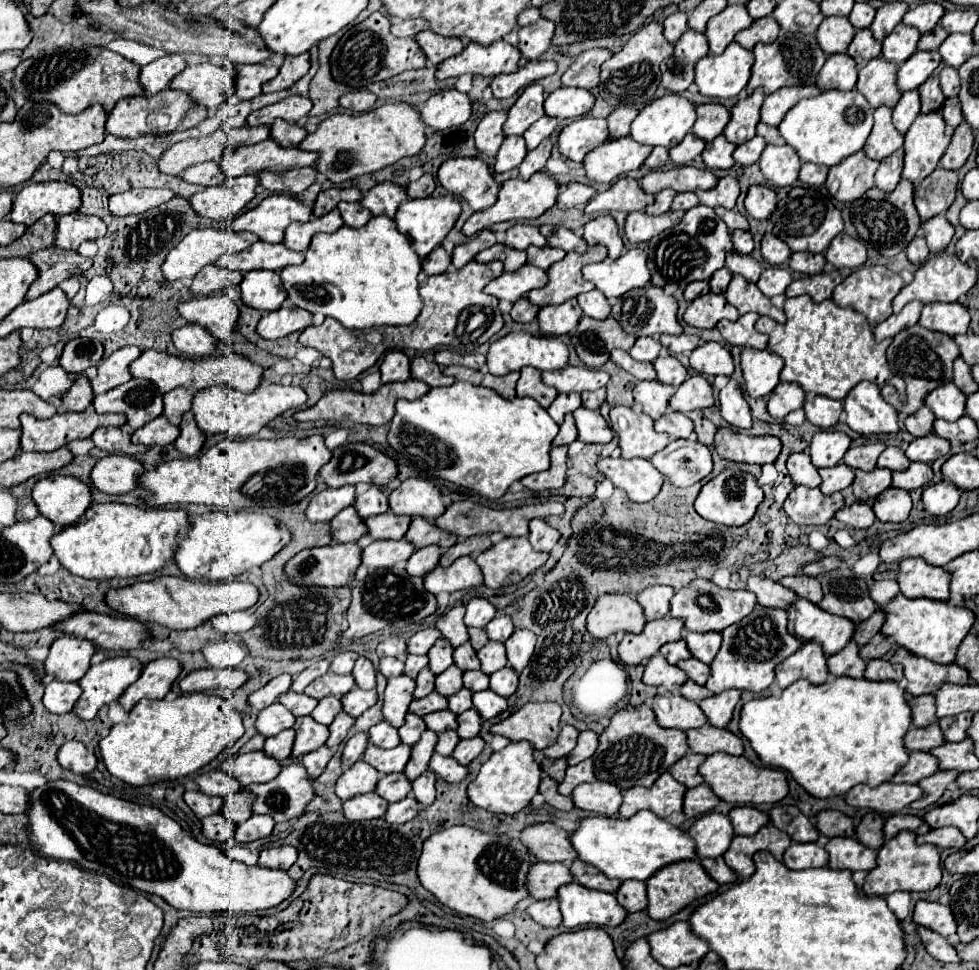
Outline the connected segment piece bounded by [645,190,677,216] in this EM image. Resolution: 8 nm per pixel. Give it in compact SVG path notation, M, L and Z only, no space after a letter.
M663 190L663 192L659 192L659 194L655 196L655 202L653 202L651 206L647 206L645 212L647 212L647 214L653 214L653 216L667 212L667 210L671 208L671 202L673 202L675 194L677 194L677 192L673 192L673 190Z

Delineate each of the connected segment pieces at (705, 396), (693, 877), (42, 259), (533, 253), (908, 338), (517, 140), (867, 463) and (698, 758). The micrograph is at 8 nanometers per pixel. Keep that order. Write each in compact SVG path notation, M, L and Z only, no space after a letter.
M691 376L671 396L669 406L679 412L691 412L691 410L703 410L713 402L715 400L711 384L703 376Z
M679 860L679 864L667 864L667 868L661 868L661 872L647 880L647 912L653 920L667 920L693 900L703 898L717 888L719 884L705 872L705 868L701 868L699 860Z
M47 248L33 252L29 260L37 266L39 278L31 284L27 298L37 298L55 286L59 286L63 280L77 276L91 268L91 258L81 256L77 250L63 250L63 248Z
M529 246L527 248L527 262L541 270L547 270L551 264L555 264L563 258L565 258L565 250L559 250L559 248L551 248L551 246L545 246L545 248Z
M919 324L905 328L893 338L891 346L887 348L887 362L891 372L899 374L907 384L907 404L901 406L899 398L893 398L893 402L889 404L893 404L901 420L917 412L923 406L925 396L935 388L939 388L939 384L949 384L953 380L953 362L957 356L959 356L959 346L953 342L951 336L927 330Z
M507 136L495 156L495 172L501 174L517 168L523 162L525 154L527 154L527 148L525 148L523 136Z
M869 444L869 446L857 446L857 448L849 448L843 456L843 462L853 468L853 470L873 470L877 464L879 454L883 452L883 444Z
M687 752L687 756L683 756L675 766L671 766L671 774L675 776L675 780L687 784L687 788L695 788L699 784L703 784L703 778L699 776L699 766L703 764L707 756L703 754L693 754Z

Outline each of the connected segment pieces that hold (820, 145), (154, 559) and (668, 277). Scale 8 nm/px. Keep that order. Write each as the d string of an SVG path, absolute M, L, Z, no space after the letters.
M827 90L817 98L807 98L795 104L783 124L779 124L779 132L789 146L795 148L801 162L813 162L819 166L835 166L845 156L859 152L873 128L873 108L857 90Z
M93 504L75 524L59 530L51 536L51 548L55 556L59 558L61 566L67 568L71 574L83 576L83 578L129 578L129 576L141 576L147 572L155 572L167 564L175 556L177 542L187 534L189 530L189 516L181 508L139 508L129 504Z
M695 206L685 212L683 220L669 228L667 232L661 232L659 236L649 240L649 260L647 266L651 268L651 284L665 286L675 284L677 288L685 288L687 284L695 280L709 280L709 276L723 268L725 254L733 248L731 234L725 222L715 214L713 208L707 206Z

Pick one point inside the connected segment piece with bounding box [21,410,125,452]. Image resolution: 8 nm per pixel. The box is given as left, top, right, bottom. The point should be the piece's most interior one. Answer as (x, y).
(47, 435)

